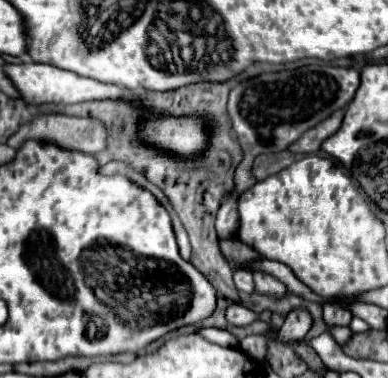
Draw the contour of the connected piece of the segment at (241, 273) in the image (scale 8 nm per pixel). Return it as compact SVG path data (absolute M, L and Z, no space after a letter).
M235 270L235 272L233 272L233 280L235 280L235 286L237 286L241 292L248 294L255 292L253 278L249 276L247 270Z

